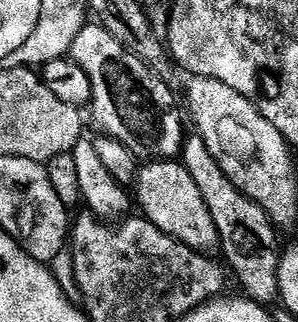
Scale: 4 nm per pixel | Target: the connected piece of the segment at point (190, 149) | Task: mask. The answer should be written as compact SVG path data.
M198 135L190 136L182 146L181 162L198 185L207 201L216 231L220 235L221 253L224 253L238 281L243 285L246 298L261 306L271 306L280 296L278 267L281 264L280 248L277 247L276 228L257 203L250 201L219 169L210 151Z

